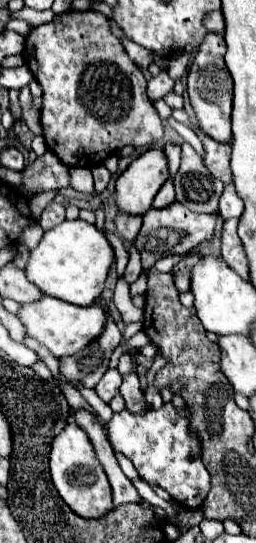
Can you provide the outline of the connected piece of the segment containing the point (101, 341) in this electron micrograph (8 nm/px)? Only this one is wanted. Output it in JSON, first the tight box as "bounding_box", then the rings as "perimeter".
{"bounding_box":[59,296,121,388],"perimeter":[[[99,296],[95,302],[95,306],[101,306],[107,314],[107,324],[101,332],[101,336],[97,336],[93,342],[89,342],[83,350],[79,350],[73,356],[63,356],[59,358],[59,370],[63,374],[65,380],[69,382],[83,382],[87,388],[95,388],[95,384],[101,380],[101,376],[107,372],[109,368],[109,358],[113,354],[113,350],[117,348],[117,344],[121,342],[121,332],[117,328],[117,324],[113,322],[107,302],[103,296]]]}

